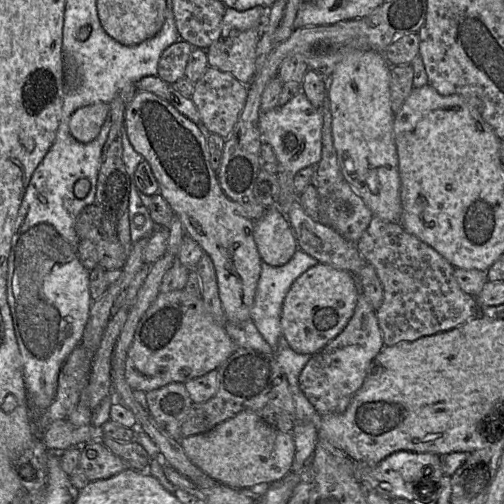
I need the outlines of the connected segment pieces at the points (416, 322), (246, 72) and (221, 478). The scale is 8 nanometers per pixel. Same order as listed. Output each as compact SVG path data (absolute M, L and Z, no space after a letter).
M373 216L367 229L356 243L363 258L376 270L383 287L383 302L376 310L384 346L451 330L478 315L480 309L473 296L465 293L454 277L454 267L436 250L404 230L400 223Z
M261 29L232 30L228 38L221 38L207 50L208 65L230 73L244 85L256 75L256 50Z
M244 410L212 430L181 438L188 459L219 483L236 489L269 484L283 478L291 469L295 455L292 433L281 432L251 410Z

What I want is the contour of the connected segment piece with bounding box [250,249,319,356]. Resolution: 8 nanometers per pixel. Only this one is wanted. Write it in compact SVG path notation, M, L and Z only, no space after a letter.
M298 249L290 261L282 266L270 266L262 261L261 274L258 280L257 290L253 306L250 311L251 319L256 328L263 336L265 341L273 349L273 354L277 349L278 341L282 337L282 329L280 324L280 316L284 298L289 291L292 283L309 268L317 265L319 262L306 252Z

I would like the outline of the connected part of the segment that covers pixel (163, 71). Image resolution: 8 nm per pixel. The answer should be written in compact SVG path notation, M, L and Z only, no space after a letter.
M182 39L170 45L164 50L158 62L158 76L170 85L183 78L193 48Z

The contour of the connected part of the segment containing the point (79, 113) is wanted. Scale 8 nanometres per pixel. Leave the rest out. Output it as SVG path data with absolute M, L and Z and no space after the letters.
M95 103L77 109L70 117L70 134L81 143L93 141L109 117L110 103Z

